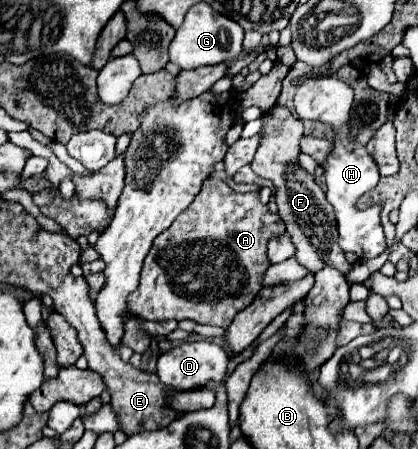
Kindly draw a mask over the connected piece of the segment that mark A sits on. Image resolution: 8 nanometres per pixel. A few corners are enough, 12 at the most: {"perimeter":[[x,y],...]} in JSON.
{"perimeter":[[205,180],[129,296],[145,320],[227,328],[285,232],[257,192]]}

